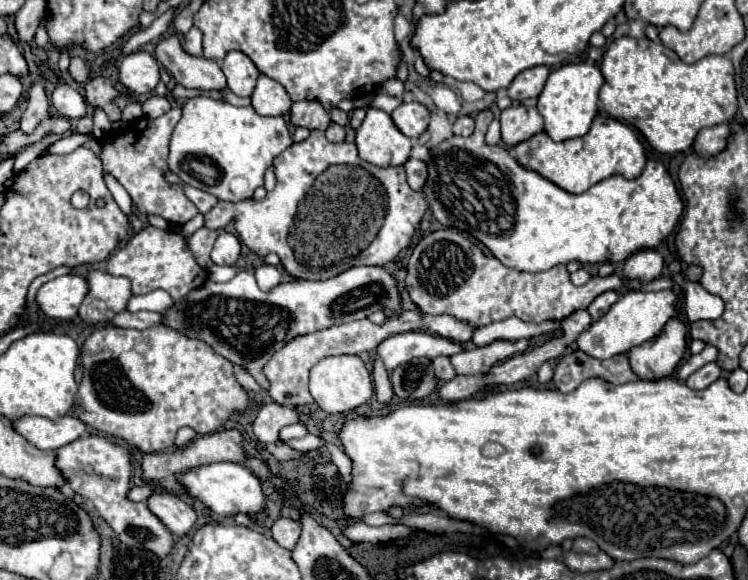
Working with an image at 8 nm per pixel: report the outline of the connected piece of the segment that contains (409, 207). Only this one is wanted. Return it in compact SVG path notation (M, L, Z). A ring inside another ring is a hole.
M311 131L305 141L287 147L273 165L277 185L265 199L243 199L239 203L219 201L205 213L205 227L221 231L233 221L239 239L253 253L259 257L277 253L285 271L297 279L323 281L355 265L381 267L393 261L397 253L411 243L411 237L427 211L425 197L407 185L403 167L373 167L357 155L355 143L329 143L323 131ZM325 171L327 203L311 205L313 209L305 205L305 209L299 201L307 195L317 175ZM309 217L313 219L311 223ZM313 223L315 237L305 241L307 225L313 227Z

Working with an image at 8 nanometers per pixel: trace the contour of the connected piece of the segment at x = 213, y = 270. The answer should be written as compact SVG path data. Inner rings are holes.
M211 265L207 271L209 271L209 279L215 283L225 283L237 275L233 267L221 267L221 265Z

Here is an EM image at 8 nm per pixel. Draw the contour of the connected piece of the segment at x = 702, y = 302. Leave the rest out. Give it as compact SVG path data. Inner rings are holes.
M685 279L683 283L683 291L685 291L685 311L687 311L687 319L699 321L699 319L717 319L723 315L723 301L721 297L705 291L697 281L689 281Z

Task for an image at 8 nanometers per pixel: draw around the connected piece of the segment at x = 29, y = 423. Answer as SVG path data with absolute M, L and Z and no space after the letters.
M65 415L55 421L45 417L23 417L15 421L13 427L39 449L59 449L79 439L87 431L87 425L73 415Z

